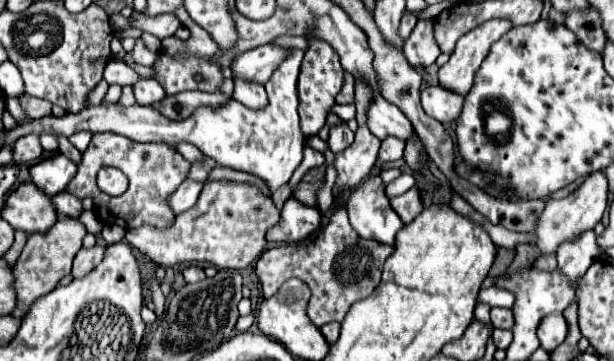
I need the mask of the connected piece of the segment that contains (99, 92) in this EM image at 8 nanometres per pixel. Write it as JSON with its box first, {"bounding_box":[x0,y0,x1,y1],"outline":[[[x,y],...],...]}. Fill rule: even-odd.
{"bounding_box":[88,80,108,106],"outline":[[[102,80],[92,92],[90,92],[90,96],[88,96],[88,102],[90,102],[90,106],[94,104],[94,106],[98,106],[98,104],[102,104],[102,100],[104,100],[104,96],[106,96],[106,92],[108,92],[108,82],[106,80]]]}

